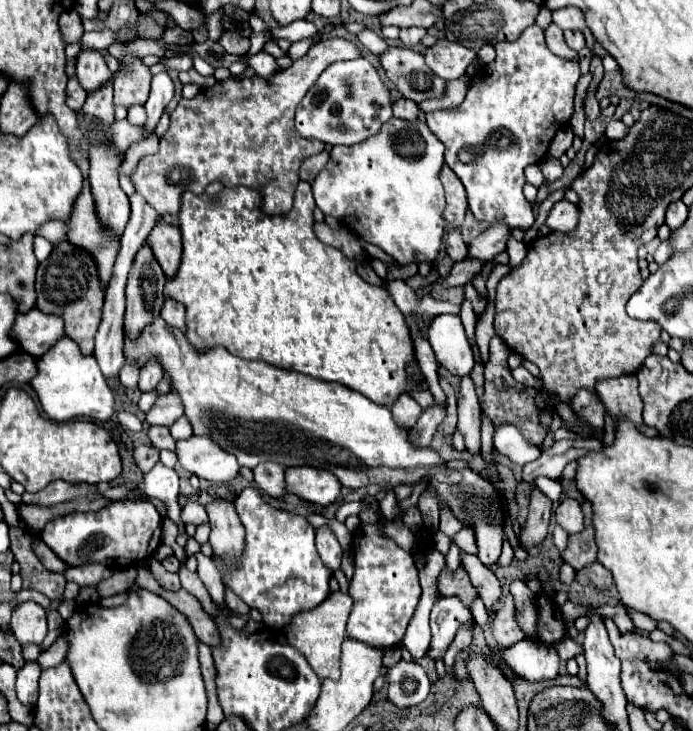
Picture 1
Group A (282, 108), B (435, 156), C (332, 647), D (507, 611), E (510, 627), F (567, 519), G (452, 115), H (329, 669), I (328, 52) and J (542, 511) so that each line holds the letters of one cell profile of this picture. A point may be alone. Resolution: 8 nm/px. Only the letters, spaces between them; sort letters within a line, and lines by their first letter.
A I
B
C H
D E
F
G
J

